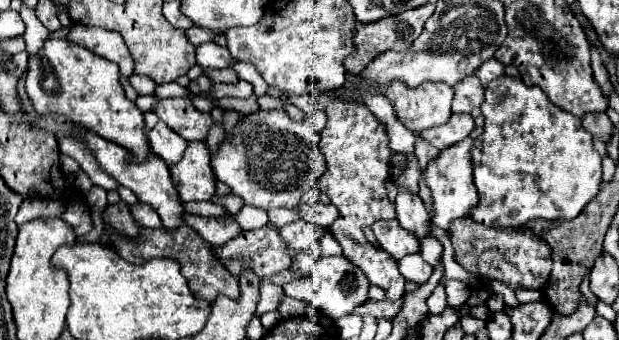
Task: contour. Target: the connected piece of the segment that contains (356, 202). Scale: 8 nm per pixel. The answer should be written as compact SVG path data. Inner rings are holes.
M336 98L332 104L326 106L326 116L328 120L326 128L322 130L320 142L326 158L326 172L320 178L318 186L340 212L338 220L328 226L328 232L342 246L344 258L356 264L370 284L386 290L388 300L400 300L404 296L406 280L398 272L396 260L370 244L362 234L362 228L372 226L372 222L376 220L396 218L396 208L388 200L386 190L392 156L392 150L388 146L388 130L364 104L358 102L342 102L340 98Z

